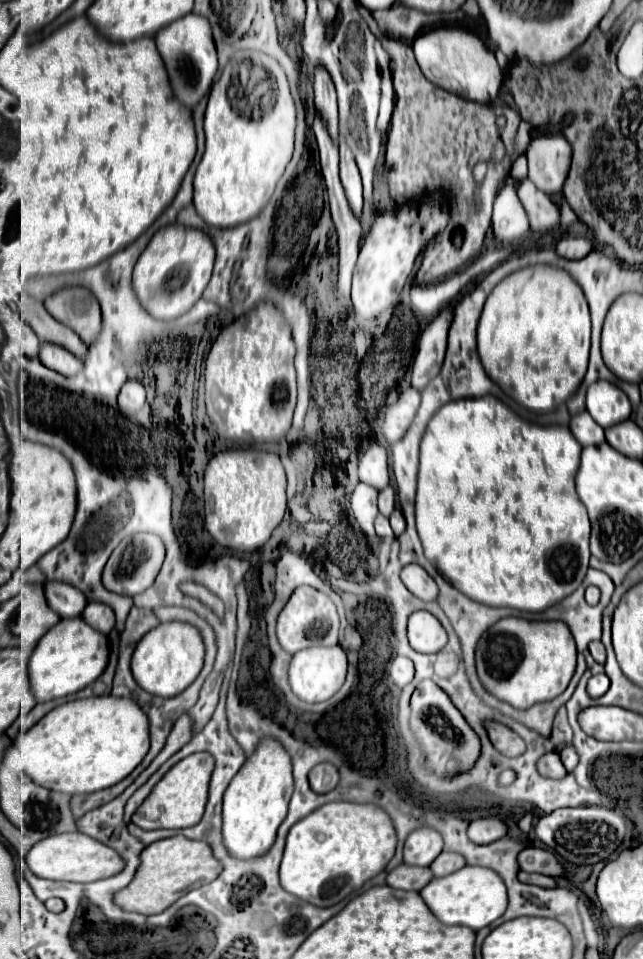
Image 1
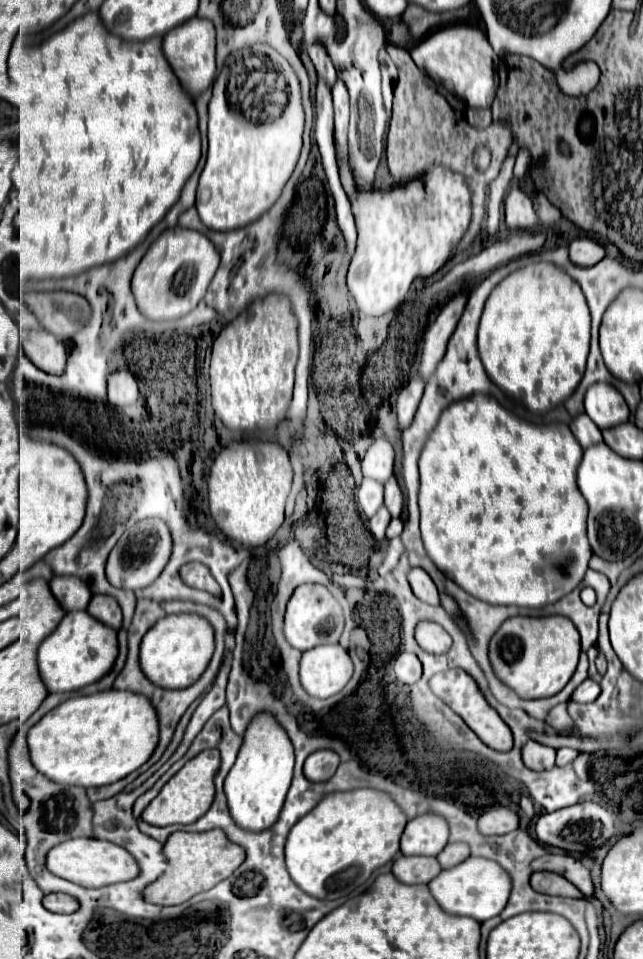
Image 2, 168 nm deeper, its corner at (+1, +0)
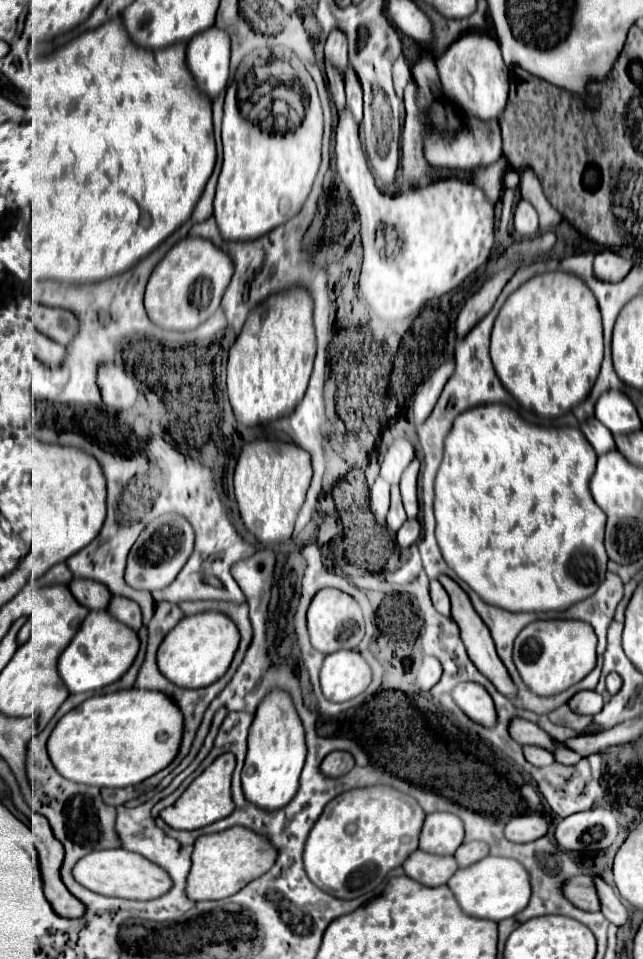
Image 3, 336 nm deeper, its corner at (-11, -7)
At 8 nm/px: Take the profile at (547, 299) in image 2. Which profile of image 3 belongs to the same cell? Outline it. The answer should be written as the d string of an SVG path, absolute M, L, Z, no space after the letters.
M545 272L527 280L503 304L491 334L491 360L501 384L539 416L561 416L583 402L593 388L603 360L603 328L597 300L587 284L567 272Z

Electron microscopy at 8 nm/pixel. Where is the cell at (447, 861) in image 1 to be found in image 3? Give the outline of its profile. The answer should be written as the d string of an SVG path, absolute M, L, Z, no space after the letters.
M465 842L457 848L455 858L459 862L459 868L467 868L471 864L475 864L477 860L485 858L489 854L489 846L485 842Z

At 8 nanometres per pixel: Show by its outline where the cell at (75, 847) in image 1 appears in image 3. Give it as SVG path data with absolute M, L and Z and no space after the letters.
M123 848L97 850L97 852L83 856L73 868L73 876L79 884L89 888L91 892L97 892L103 896L125 898L125 900L153 900L153 898L167 894L173 884L173 880L161 866L149 862L141 854L133 854Z

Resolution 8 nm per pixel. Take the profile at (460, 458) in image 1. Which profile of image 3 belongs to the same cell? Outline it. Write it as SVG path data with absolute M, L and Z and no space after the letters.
M501 404L477 406L473 410L463 412L457 416L449 436L445 438L445 458L437 472L435 480L435 518L437 528L435 536L441 548L441 554L447 566L467 582L487 604L497 604L509 612L549 612L549 610L567 610L569 606L589 598L605 580L607 572L607 552L603 546L603 532L605 532L605 512L593 502L589 492L589 478L595 472L597 454L589 448L585 436L581 436L579 428L541 428L527 424L515 410L507 410Z

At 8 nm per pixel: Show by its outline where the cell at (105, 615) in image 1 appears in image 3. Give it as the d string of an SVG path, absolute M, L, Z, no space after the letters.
M113 596L107 608L119 622L127 624L133 630L139 630L143 626L141 622L141 608L137 602L125 598L125 596Z

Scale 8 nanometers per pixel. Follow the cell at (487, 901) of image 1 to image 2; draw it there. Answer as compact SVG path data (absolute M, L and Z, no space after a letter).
M469 857L461 865L441 871L429 883L429 891L445 913L471 917L483 923L491 917L497 917L505 909L511 893L511 879L495 861L489 861L485 857Z

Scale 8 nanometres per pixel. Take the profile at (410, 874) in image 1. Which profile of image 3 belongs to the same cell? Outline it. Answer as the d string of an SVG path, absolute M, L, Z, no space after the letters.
M415 850L403 864L405 874L425 886L447 884L457 868L455 856L433 856L421 850Z

